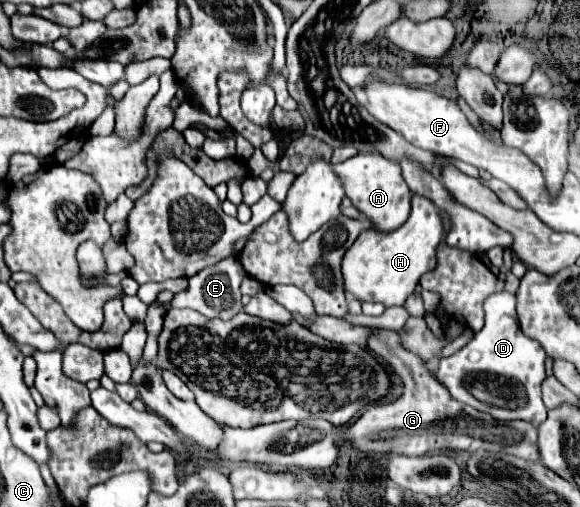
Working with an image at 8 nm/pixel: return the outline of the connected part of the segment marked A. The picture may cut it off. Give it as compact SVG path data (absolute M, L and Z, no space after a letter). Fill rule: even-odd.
M360 152L342 164L332 164L332 170L342 178L346 196L372 222L376 230L392 232L406 222L410 214L412 192L402 178L398 162L388 160L378 152Z

